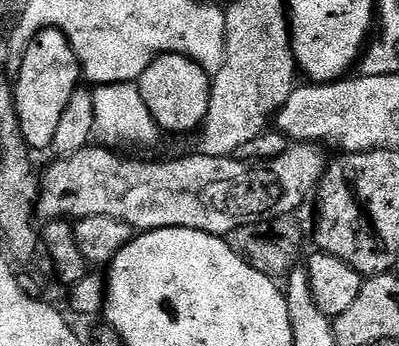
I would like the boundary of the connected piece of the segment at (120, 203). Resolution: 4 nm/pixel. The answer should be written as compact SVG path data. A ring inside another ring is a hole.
M298 142L292 145L289 145L287 148L285 148L284 151L282 151L277 158L270 158L267 159L263 164L257 165L255 168L257 170L252 170L249 172L249 174L240 174L237 176L237 178L216 178L212 182L212 166L214 166L214 160L209 154L202 154L199 152L193 152L192 155L189 156L189 158L172 158L169 160L169 162L135 162L134 159L132 158L123 158L122 155L120 154L115 154L114 151L112 150L107 150L112 149L109 148L107 145L104 146L96 146L97 144L90 144L86 148L82 148L82 152L74 152L73 154L69 154L67 156L60 156L57 157L55 160L57 162L52 162L49 164L48 167L45 168L44 174L43 170L42 173L39 175L38 181L40 184L40 197L36 199L36 213L39 215L41 219L44 220L72 220L76 219L79 220L81 218L89 218L90 216L114 216L114 220L118 220L119 222L124 222L128 226L132 227L133 231L136 232L143 232L145 230L161 230L162 228L190 228L191 230L197 230L198 232L206 232L207 234L214 234L217 236L227 236L230 234L233 234L235 230L238 228L242 228L246 224L254 224L255 222L262 222L266 218L279 218L281 216L292 216L295 215L297 212L295 211L296 209L299 208L300 205L303 204L304 201L307 200L308 198L308 193L315 191L317 187L320 185L320 180L324 176L324 172L326 169L326 157L324 158L324 153L326 153L325 147L323 145L317 144L315 142Z

